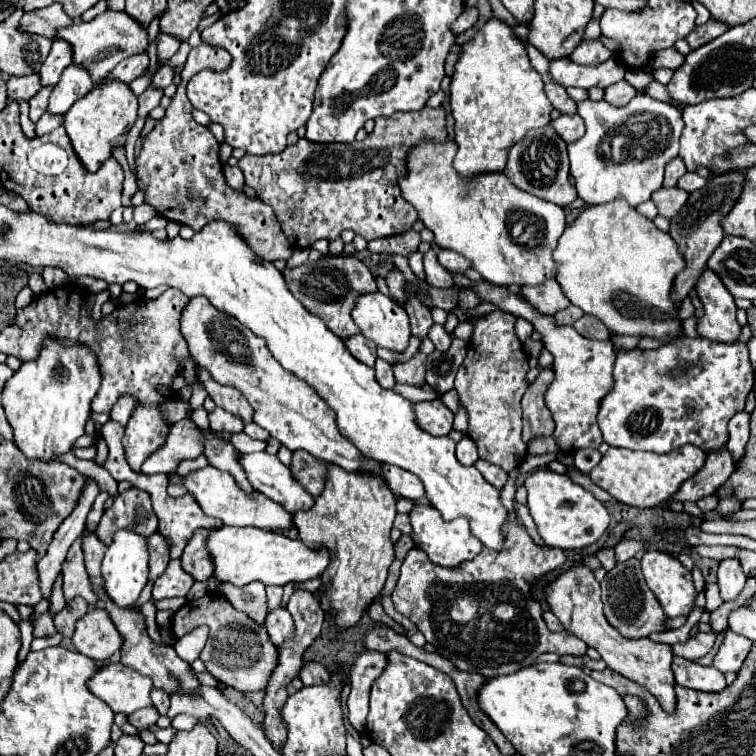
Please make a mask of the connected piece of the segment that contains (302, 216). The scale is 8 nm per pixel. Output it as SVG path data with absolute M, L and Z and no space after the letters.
M424 106L416 112L396 112L392 116L376 118L374 132L368 134L362 142L352 144L314 144L306 138L300 138L296 144L286 146L280 154L266 154L266 156L250 156L246 154L240 158L238 166L244 170L246 184L252 186L258 198L270 204L284 224L284 230L290 238L292 248L308 248L316 240L334 240L340 236L342 230L354 230L356 234L364 236L366 240L384 238L402 234L412 228L418 220L416 210L400 196L398 178L406 172L406 154L408 150L418 144L422 138L434 138L438 142L446 140L446 110Z

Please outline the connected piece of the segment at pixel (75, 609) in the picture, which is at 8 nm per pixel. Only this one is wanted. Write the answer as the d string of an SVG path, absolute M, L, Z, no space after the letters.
M74 598L74 600L66 602L66 606L64 606L58 614L54 614L54 626L56 626L56 630L58 630L62 636L70 638L70 634L74 634L76 622L78 622L86 612L88 612L88 602L86 602L84 598Z

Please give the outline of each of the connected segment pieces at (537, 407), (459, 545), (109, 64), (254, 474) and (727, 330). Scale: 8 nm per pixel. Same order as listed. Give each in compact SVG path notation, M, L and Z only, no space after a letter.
M542 368L538 378L528 386L528 390L522 398L522 408L524 408L522 440L526 444L538 436L552 436L552 432L554 432L552 414L544 404L544 394L546 394L548 386L552 384L552 378L554 378L554 372L550 368Z
M416 504L410 512L410 520L412 520L412 528L414 528L412 538L430 556L430 560L438 566L458 568L462 562L472 560L482 550L482 542L478 542L478 538L474 538L470 534L468 526L462 526L460 518L452 520L452 522L444 522L440 512L430 504Z
M106 10L104 14L96 16L90 22L80 22L80 24L60 28L60 30L56 30L54 40L58 40L58 38L62 38L64 42L70 42L72 52L74 52L72 64L86 66L86 70L90 70L90 78L94 78L94 82L102 80L124 58L146 52L146 48L148 48L146 28L142 28L126 12L114 12L114 10Z
M266 452L242 454L240 464L252 486L266 494L266 498L286 506L288 514L294 516L298 510L310 510L310 506L314 506L314 498L296 478L292 478L292 472L278 460L278 456Z
M704 270L696 282L696 292L704 306L704 316L696 324L698 334L716 342L736 342L740 334L736 304L726 286L722 286L722 280L712 270Z

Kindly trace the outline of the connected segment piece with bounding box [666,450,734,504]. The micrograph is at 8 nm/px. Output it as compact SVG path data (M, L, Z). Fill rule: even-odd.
M722 450L722 452L712 452L702 470L698 470L698 474L694 474L692 478L688 478L680 490L666 502L698 502L700 498L708 496L708 494L714 494L718 490L718 486L722 486L726 482L726 478L730 478L730 474L734 472L734 464L732 464L732 458L730 458L730 452L728 450Z

